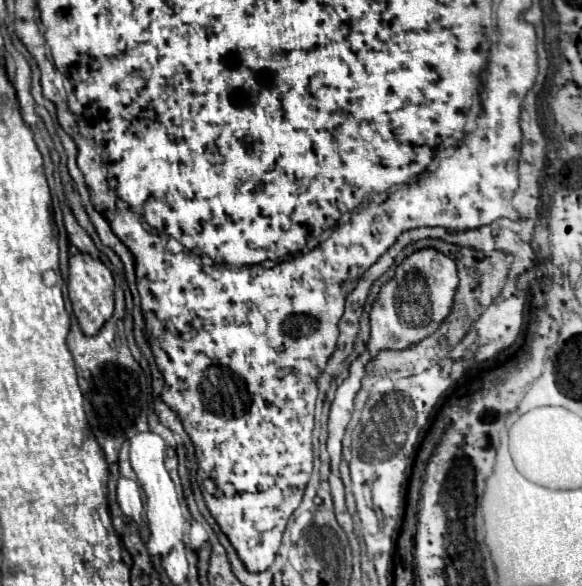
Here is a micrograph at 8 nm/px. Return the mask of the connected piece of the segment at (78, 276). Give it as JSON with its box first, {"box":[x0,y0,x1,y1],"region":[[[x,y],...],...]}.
{"box":[68,252,114,336],"region":[[[76,252],[70,256],[70,276],[68,276],[68,296],[72,302],[74,316],[78,318],[78,324],[86,336],[94,336],[104,322],[114,312],[114,278],[106,264],[92,258],[90,254]]]}

